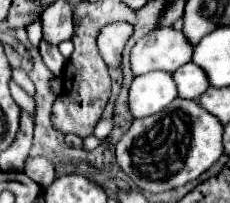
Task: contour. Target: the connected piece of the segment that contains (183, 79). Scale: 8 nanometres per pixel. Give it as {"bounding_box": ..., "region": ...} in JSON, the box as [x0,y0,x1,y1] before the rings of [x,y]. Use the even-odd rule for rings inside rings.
{"bounding_box":[172,63,210,99],"region":[[[186,63],[186,65],[178,67],[172,73],[172,77],[174,77],[174,83],[178,87],[178,97],[182,97],[182,99],[196,99],[210,85],[204,71],[194,63]]]}

